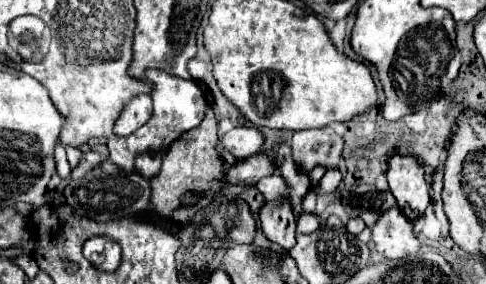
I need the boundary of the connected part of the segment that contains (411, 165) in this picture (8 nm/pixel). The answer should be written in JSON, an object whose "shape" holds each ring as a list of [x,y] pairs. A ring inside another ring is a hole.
{"shape":[[[395,154],[389,160],[387,182],[403,212],[415,212],[417,216],[425,212],[429,204],[429,186],[425,182],[423,166],[413,156]]]}

